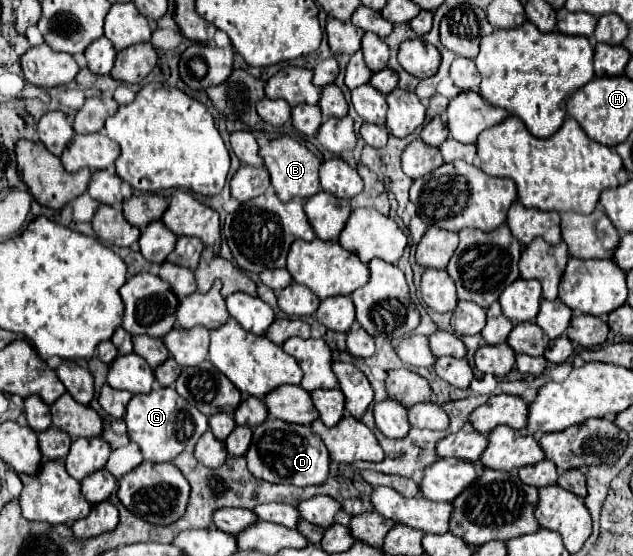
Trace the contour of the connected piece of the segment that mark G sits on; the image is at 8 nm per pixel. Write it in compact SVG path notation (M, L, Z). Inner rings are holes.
M155 388L149 394L137 394L131 398L125 416L127 434L139 444L143 458L149 462L171 462L183 450L193 450L197 440L207 432L207 416L189 406L175 388Z

